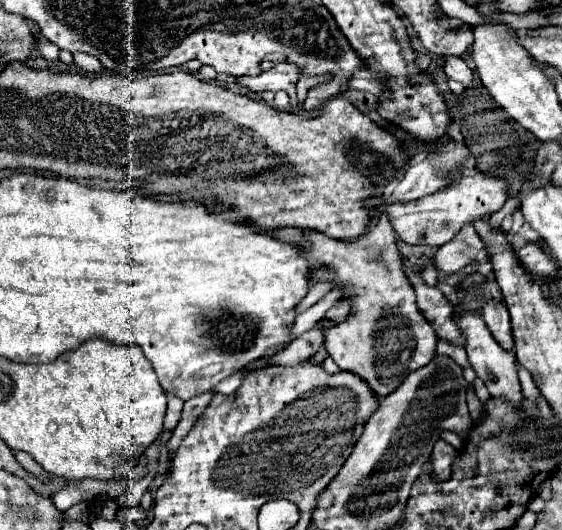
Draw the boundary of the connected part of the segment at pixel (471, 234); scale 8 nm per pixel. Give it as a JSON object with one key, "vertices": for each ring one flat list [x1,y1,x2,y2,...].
{"vertices":[[467,224,461,234,457,234,451,242,443,244,435,256,435,264,443,274,453,274,455,270,471,264,475,256,485,248,477,230]]}

